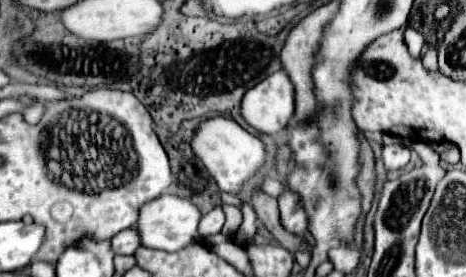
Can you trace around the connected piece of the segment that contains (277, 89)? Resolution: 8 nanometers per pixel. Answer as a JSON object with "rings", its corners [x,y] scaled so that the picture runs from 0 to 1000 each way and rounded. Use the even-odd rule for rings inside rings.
{"rings":[[[590,256],[556,292],[556,307],[539,314],[521,343],[513,386],[526,444],[577,495],[603,480],[620,451],[629,401],[629,307],[616,292],[607,256]]]}

